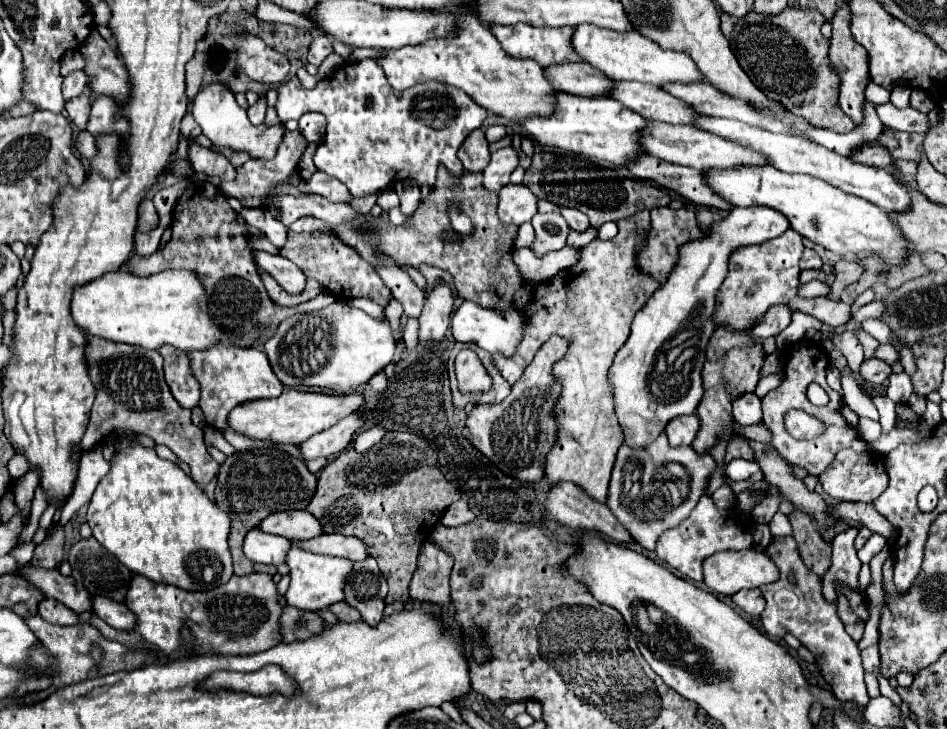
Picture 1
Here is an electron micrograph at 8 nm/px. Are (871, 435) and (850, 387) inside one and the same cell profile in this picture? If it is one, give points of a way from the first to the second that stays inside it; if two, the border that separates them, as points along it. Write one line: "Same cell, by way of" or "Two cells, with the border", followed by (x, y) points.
Two cells, with the border (857, 419), (869, 417), (870, 419), (878, 420)

